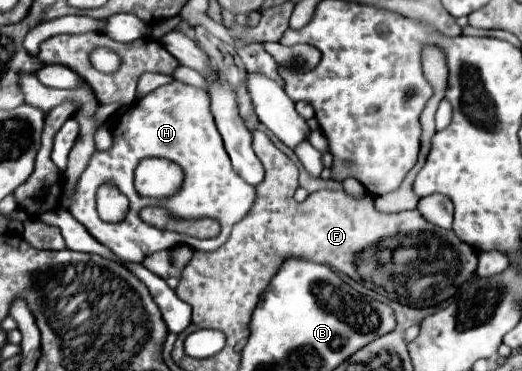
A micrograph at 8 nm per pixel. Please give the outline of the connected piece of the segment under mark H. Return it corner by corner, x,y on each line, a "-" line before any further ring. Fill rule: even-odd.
172,81
168,85
154,89
152,93
138,99
126,113
118,117
118,125
112,131
112,139
114,139
112,147
106,151
96,151
92,155
86,171
82,173
78,181
76,193
68,195
64,191
62,201
60,201
62,207
68,209
98,243
108,247
116,257
124,261
142,263
144,257
156,251
164,251
160,247
172,249
178,245
190,245
194,251
218,249
228,239
232,225
244,219
248,211
252,209
254,199
256,199
256,189
234,173
230,165
230,157
226,155
226,149
222,145
222,137
214,125
216,123
210,111
210,97
204,89
198,89
180,81
-
146,157
164,157
178,163
184,169
186,179
178,195
168,197
168,199
150,199
136,193
134,169
138,161
-
108,181
118,185
118,189
130,201
130,211
126,219
118,223
106,223
96,213
96,199
94,199
96,189
-
150,205
166,209
168,215
176,219
202,219
202,217
216,219
220,221
222,231
214,239
200,241
188,235
156,229
138,217
138,211

